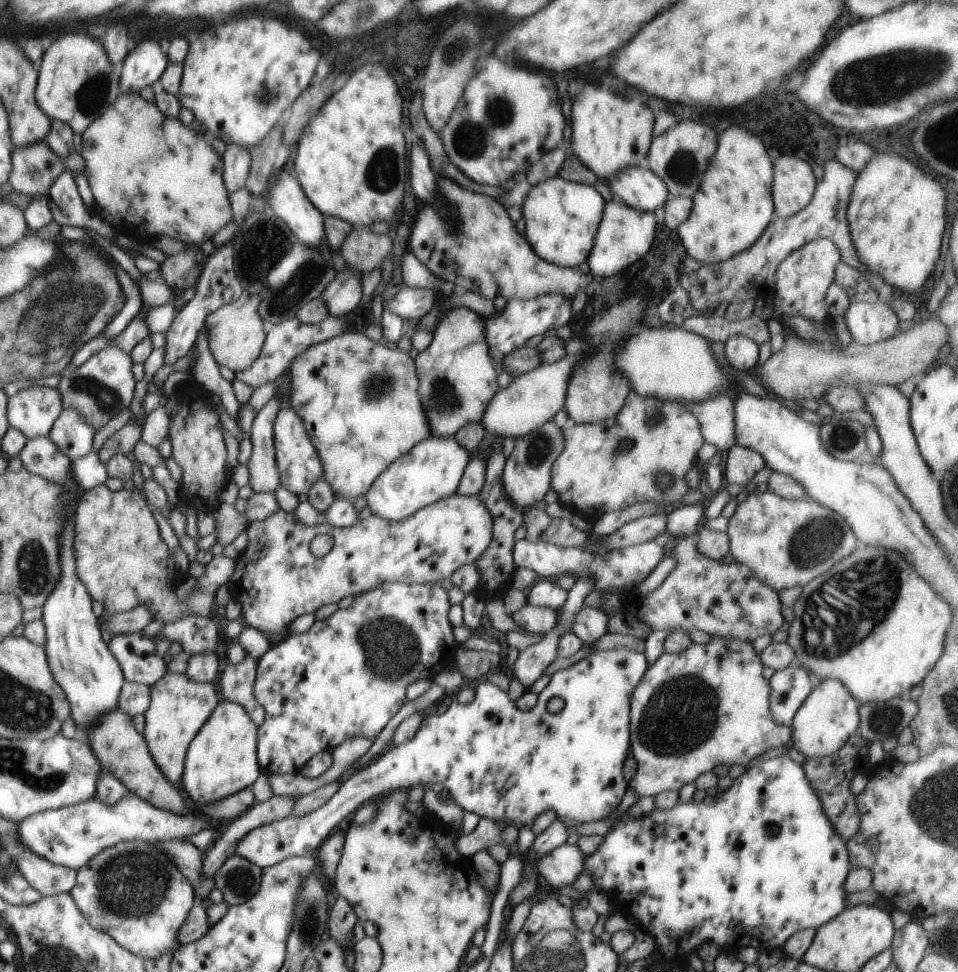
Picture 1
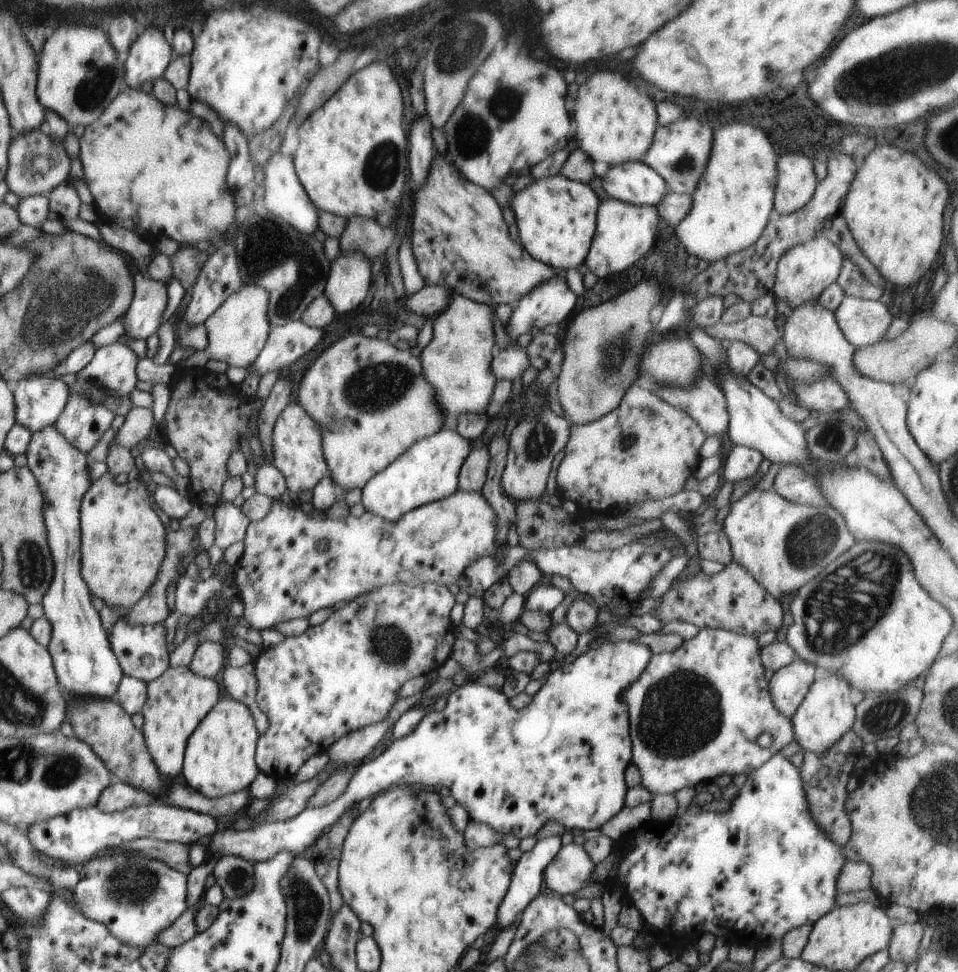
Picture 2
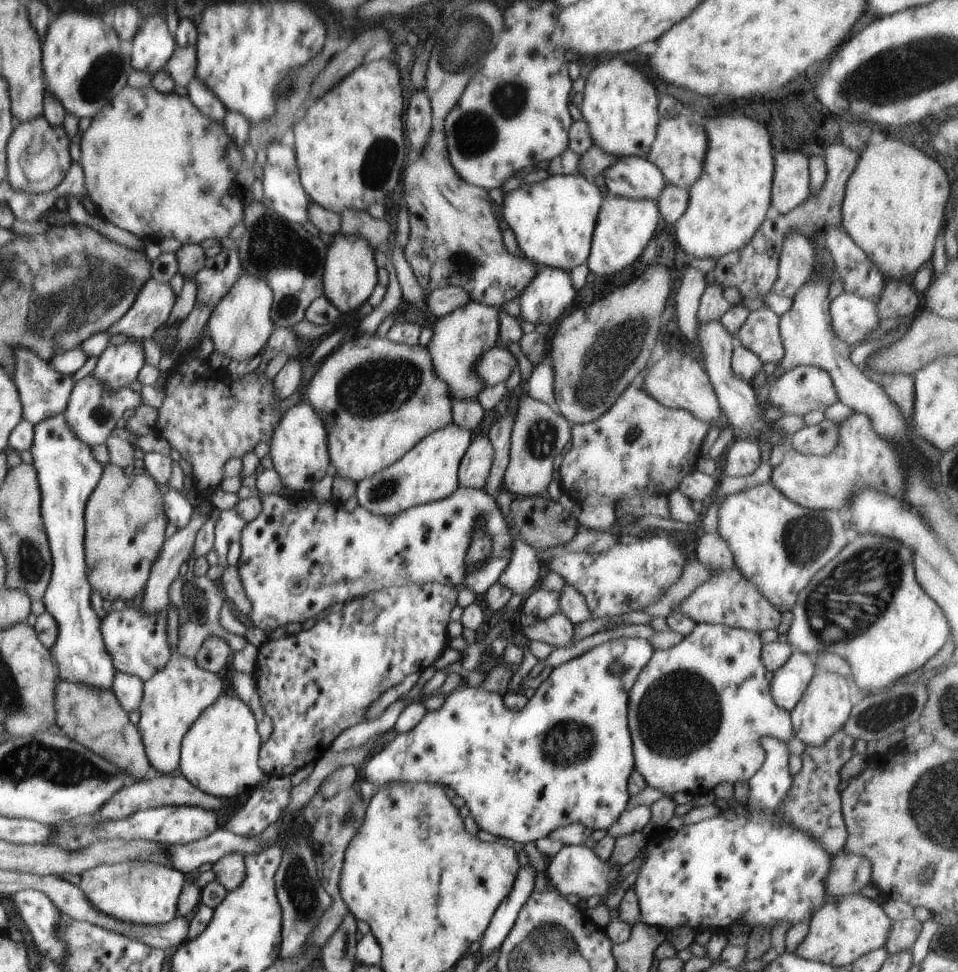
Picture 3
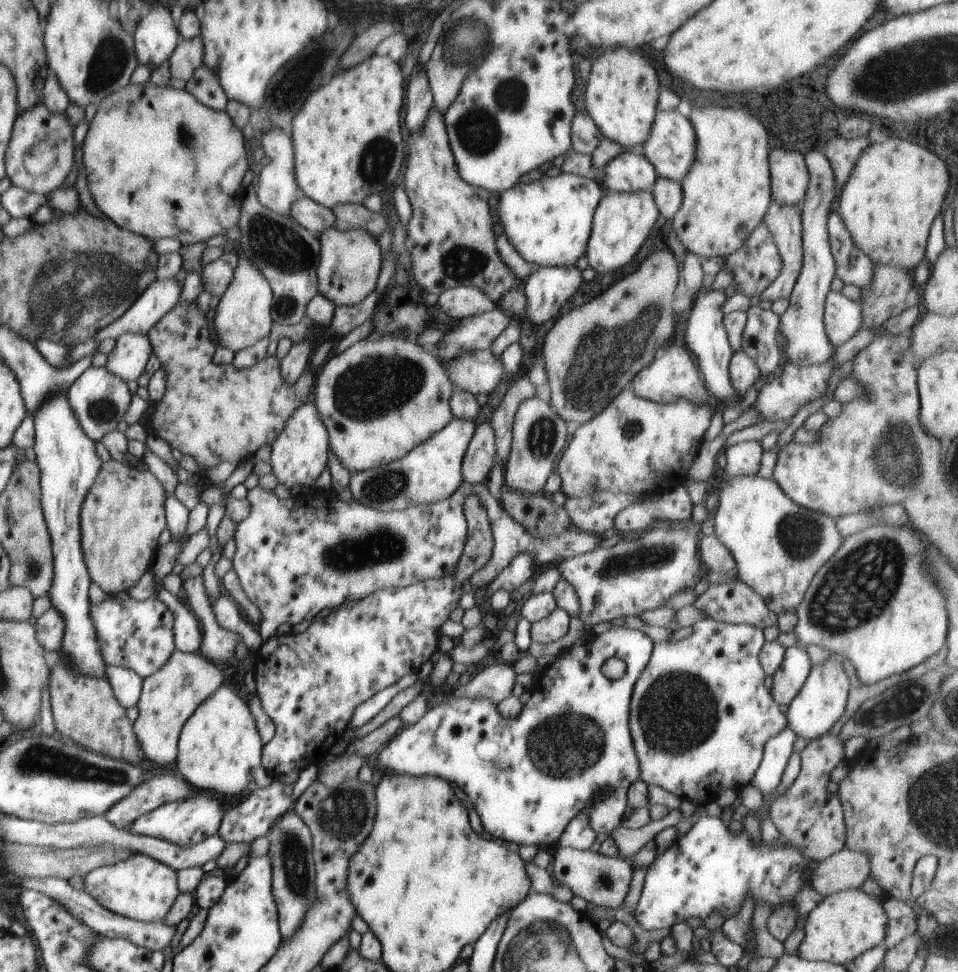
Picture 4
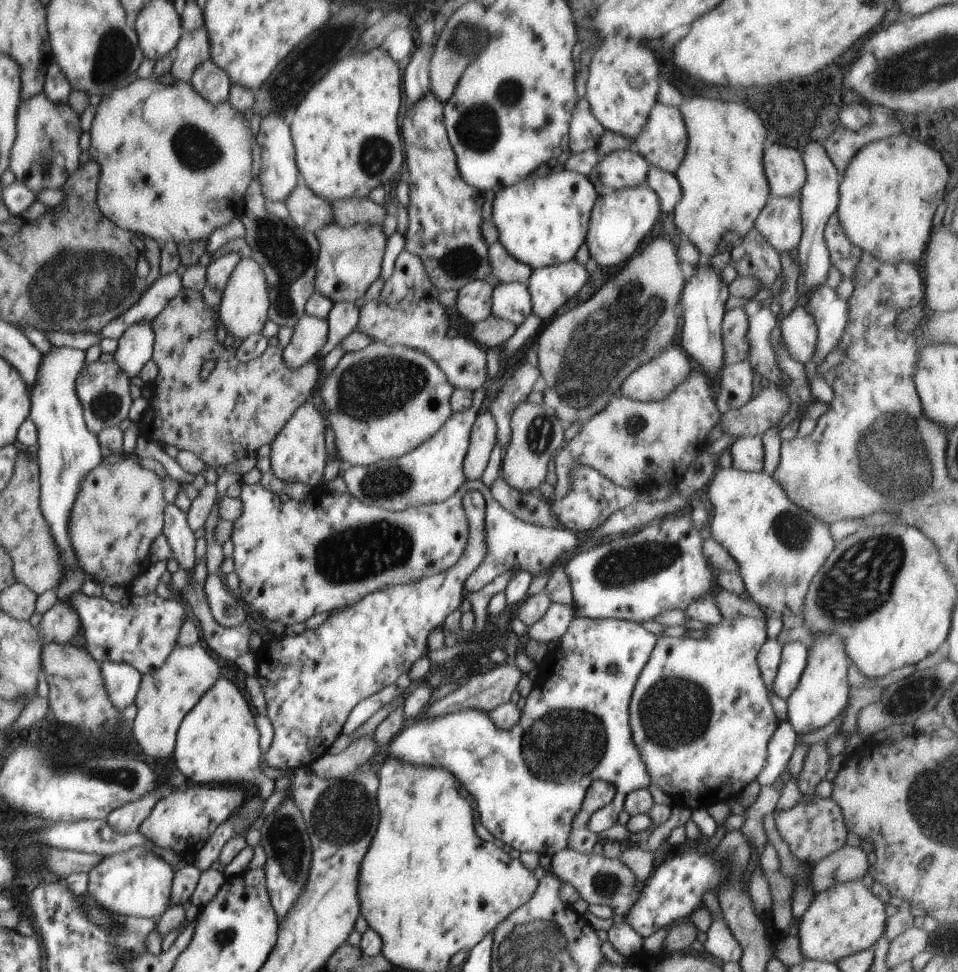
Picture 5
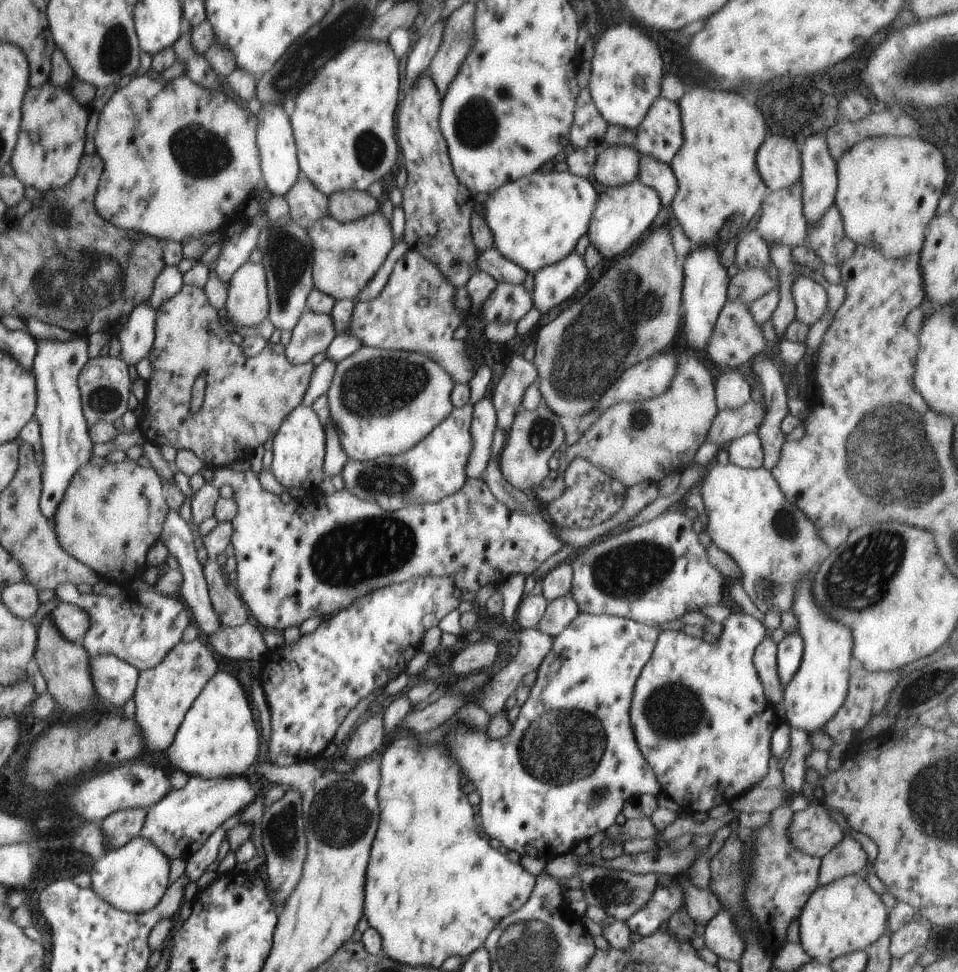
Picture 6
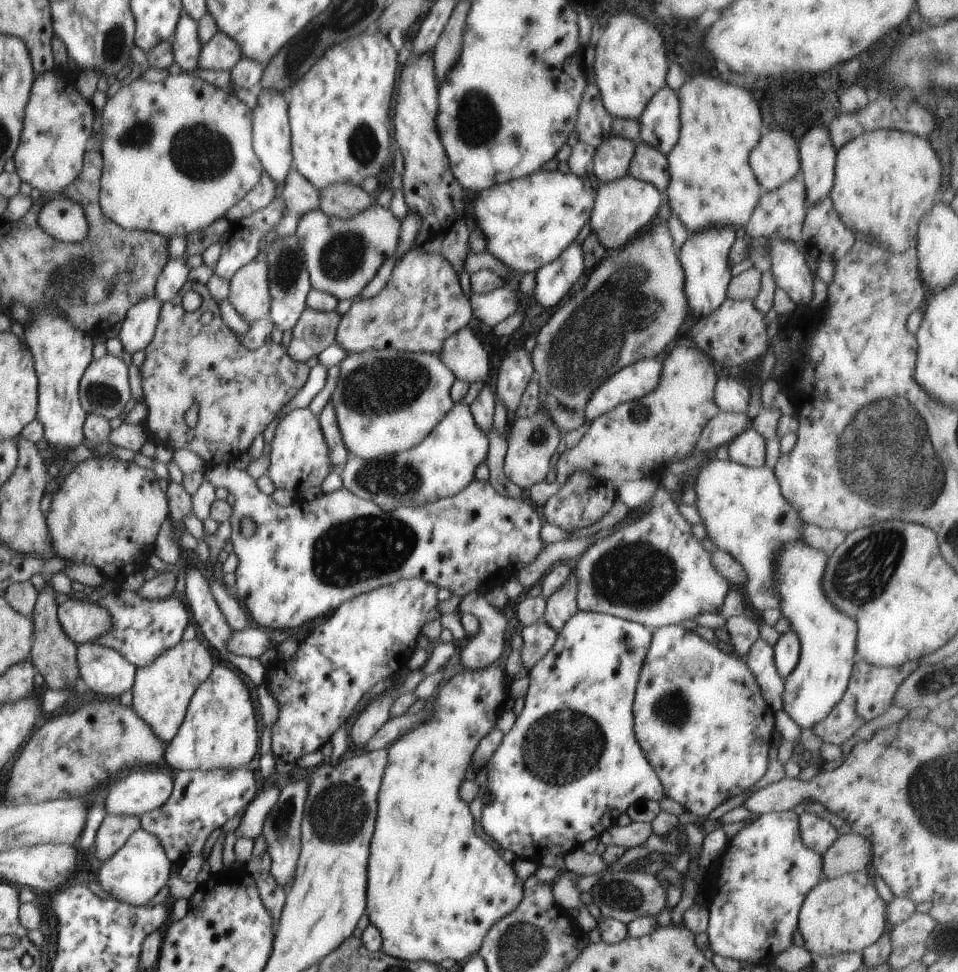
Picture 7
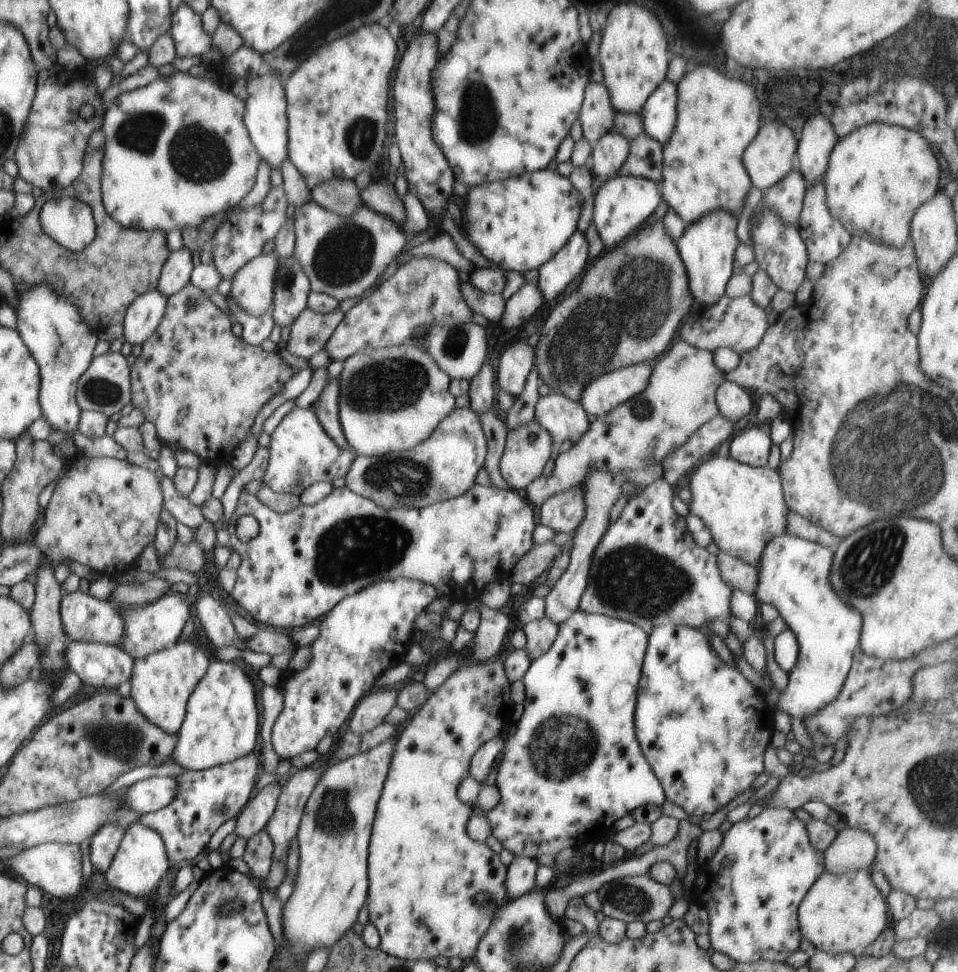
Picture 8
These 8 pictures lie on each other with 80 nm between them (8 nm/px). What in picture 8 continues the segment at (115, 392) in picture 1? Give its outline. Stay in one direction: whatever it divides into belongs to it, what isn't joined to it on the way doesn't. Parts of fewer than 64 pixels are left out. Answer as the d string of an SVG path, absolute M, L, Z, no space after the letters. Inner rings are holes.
M157 288L137 296L125 312L121 324L125 340L133 346L150 338L162 322L166 307L167 296Z

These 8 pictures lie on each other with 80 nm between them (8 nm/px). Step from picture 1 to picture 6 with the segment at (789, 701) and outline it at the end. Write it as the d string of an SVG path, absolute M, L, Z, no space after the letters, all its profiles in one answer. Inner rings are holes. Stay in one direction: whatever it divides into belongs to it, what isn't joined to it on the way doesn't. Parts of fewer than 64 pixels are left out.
M797 631L788 633L777 644L777 671L784 688L796 674L802 657L803 638Z

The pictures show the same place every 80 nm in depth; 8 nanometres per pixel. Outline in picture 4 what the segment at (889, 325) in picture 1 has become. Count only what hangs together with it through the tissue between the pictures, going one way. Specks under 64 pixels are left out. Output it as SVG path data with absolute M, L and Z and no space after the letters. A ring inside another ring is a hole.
M828 291L823 321L828 340L834 347L843 345L861 328L861 304L838 291Z

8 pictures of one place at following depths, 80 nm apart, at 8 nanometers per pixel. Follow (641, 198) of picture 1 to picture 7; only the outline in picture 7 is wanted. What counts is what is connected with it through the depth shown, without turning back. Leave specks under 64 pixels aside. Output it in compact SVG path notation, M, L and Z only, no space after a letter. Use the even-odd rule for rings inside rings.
M611 135L595 149L592 172L606 183L628 175L634 151L631 140Z

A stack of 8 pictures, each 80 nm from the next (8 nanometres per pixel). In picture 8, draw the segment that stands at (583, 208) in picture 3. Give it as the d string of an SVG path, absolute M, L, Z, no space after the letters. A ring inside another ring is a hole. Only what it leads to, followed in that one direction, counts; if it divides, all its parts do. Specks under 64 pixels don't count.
M547 169L502 182L488 182L488 186L474 186L465 198L464 210L460 212L460 204L454 209L462 234L488 262L504 271L520 273L539 269L568 242L578 230L584 200L568 177Z

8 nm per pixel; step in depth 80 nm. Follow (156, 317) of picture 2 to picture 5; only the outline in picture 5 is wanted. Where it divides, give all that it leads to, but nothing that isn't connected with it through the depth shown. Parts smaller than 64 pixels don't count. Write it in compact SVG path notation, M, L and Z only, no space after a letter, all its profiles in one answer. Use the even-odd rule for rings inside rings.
M176 271L160 274L132 308L111 320L102 330L104 338L115 338L131 325L140 321L152 322L153 318L183 289Z

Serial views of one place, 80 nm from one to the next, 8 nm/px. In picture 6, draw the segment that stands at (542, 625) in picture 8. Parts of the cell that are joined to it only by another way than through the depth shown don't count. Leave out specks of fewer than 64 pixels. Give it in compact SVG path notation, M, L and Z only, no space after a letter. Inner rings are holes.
M536 627L521 629L518 639L520 645L517 655L506 664L505 668L492 674L491 681L479 693L478 702L492 717L502 712L504 702L512 696L512 692L515 692L521 679L528 672L537 670L553 645L553 638Z

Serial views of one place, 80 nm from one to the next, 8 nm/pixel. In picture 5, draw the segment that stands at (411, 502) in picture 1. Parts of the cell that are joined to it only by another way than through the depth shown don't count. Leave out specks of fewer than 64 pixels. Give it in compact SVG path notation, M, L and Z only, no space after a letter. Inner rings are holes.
M484 389L475 390L471 405L450 418L421 445L400 458L374 463L369 467L352 466L344 471L347 489L365 505L376 505L387 511L403 511L411 506L439 503L450 498L466 480L463 462L469 449L471 428L484 400Z

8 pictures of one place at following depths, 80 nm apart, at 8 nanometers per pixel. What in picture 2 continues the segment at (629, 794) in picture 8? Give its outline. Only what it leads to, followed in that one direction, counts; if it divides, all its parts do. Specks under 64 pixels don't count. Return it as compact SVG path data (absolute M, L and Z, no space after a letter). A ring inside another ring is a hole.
M606 641L595 649L590 649L585 653L578 656L575 660L570 663L564 663L560 665L556 670L542 680L542 686L538 692L532 697L530 704L522 710L516 710L511 707L509 699L502 693L501 689L495 687L483 686L482 684L476 683L474 680L469 683L464 683L459 687L456 686L447 696L447 704L442 711L426 711L424 718L418 723L418 726L404 738L394 739L392 744L376 758L357 765L354 768L353 777L350 779L346 790L330 804L314 808L308 807L304 809L298 816L285 821L276 821L264 823L263 825L256 825L249 829L226 829L223 831L216 830L210 838L208 846L202 845L201 843L192 843L189 846L188 862L193 868L199 867L201 864L208 863L211 859L218 859L224 855L236 855L245 858L248 862L262 862L276 856L278 852L288 851L290 854L306 855L310 851L310 846L316 839L332 826L333 822L336 822L337 818L340 818L341 814L348 809L357 808L357 804L364 800L364 798L372 799L378 793L387 791L394 787L402 785L408 785L413 787L431 788L434 786L440 786L440 788L449 788L452 790L453 797L456 799L457 804L461 804L468 812L468 818L474 820L479 824L487 824L494 832L500 832L500 834L512 834L516 836L518 840L526 838L527 836L536 836L537 832L549 822L560 823L564 828L573 833L579 829L592 830L600 829L603 827L611 818L614 818L625 806L625 796L628 790L625 781L625 770L627 766L632 762L632 745L629 731L629 708L623 694L633 685L639 676L644 672L648 661L651 659L653 654L650 651L650 647L645 644L640 644L638 641L619 641L611 643Z

